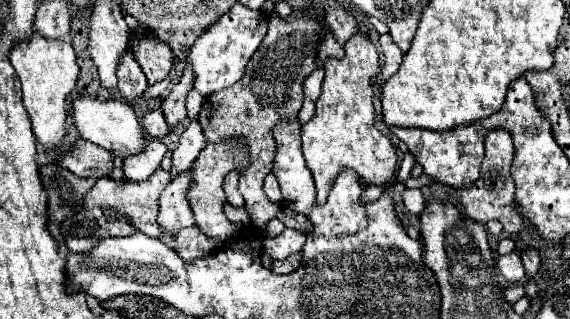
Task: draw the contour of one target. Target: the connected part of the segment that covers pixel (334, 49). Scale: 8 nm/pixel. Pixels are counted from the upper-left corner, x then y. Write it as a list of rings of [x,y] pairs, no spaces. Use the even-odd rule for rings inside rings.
[[[327,32],[325,34],[325,40],[321,42],[321,48],[317,52],[317,66],[323,68],[325,60],[329,60],[329,58],[343,58],[343,56],[345,56],[345,50],[333,40],[331,32]]]

